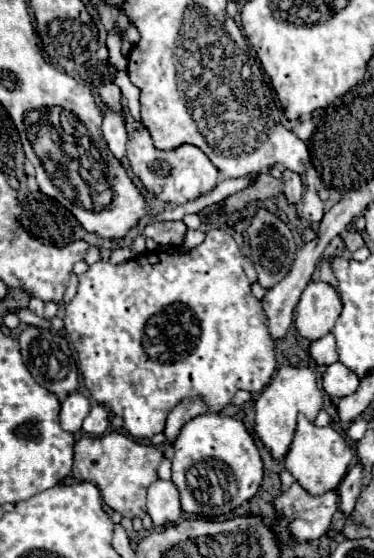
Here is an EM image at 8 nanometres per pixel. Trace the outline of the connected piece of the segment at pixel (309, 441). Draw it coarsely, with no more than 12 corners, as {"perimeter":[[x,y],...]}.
{"perimeter":[[298,416],[284,468],[310,492],[336,490],[354,450]]}

